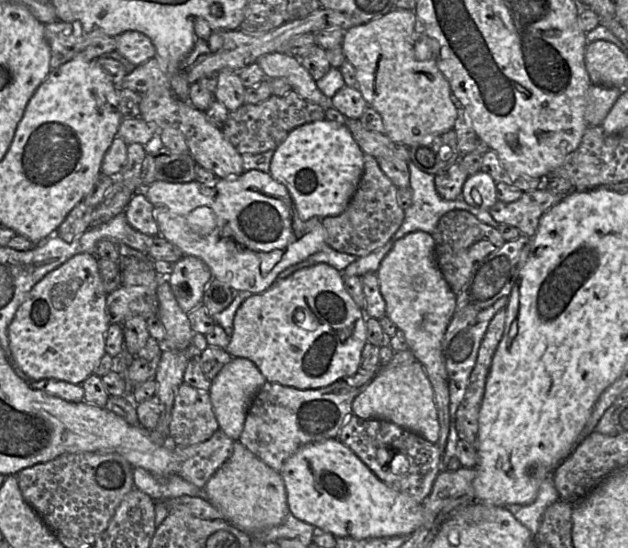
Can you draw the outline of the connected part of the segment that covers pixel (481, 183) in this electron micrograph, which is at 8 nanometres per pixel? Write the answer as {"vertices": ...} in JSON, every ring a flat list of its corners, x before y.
{"vertices":[[479,171,465,181,461,198,470,206,489,211,498,201,496,184,489,174]]}

